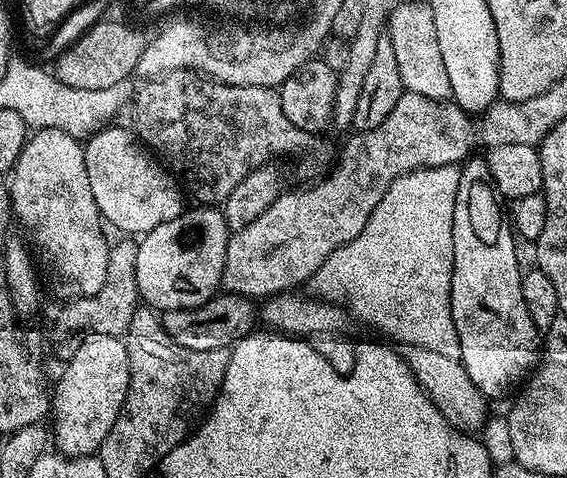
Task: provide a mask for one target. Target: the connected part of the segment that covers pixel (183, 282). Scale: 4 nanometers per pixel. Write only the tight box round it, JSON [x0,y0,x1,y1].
[137,206,229,313]

